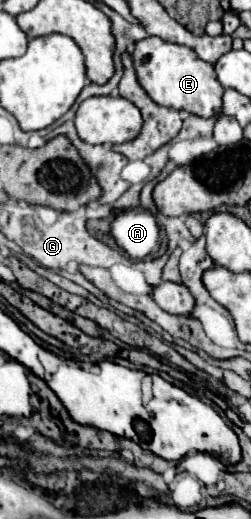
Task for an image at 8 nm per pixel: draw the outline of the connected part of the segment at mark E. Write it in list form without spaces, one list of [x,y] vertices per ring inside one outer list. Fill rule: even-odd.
[[[150,36],[134,44],[132,66],[136,72],[138,84],[158,106],[186,110],[202,118],[220,114],[220,96],[224,94],[224,88],[216,80],[214,66],[200,60],[192,48]]]

